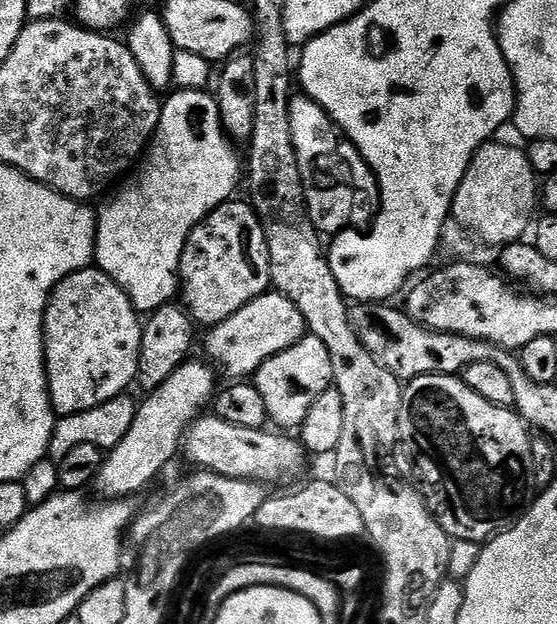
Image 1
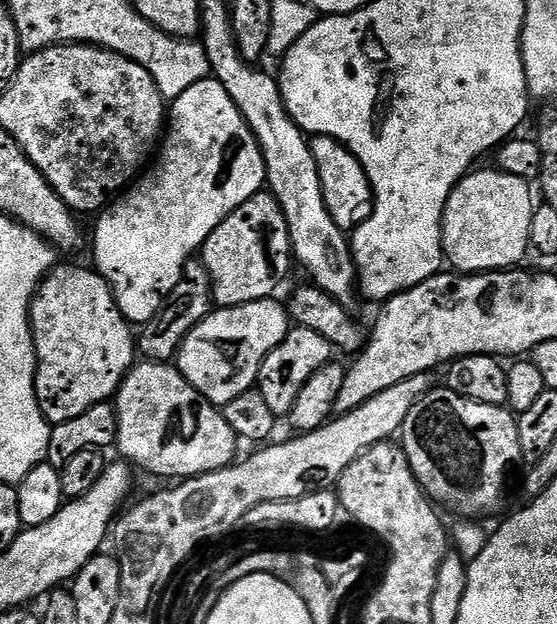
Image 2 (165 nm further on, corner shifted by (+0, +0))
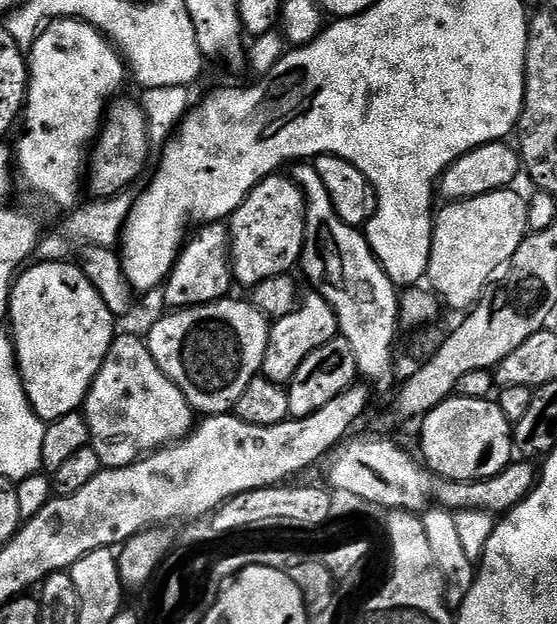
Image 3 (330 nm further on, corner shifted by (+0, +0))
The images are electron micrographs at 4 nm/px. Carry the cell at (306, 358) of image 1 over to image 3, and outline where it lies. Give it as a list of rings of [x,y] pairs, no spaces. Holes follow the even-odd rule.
[[[309,291],[308,297],[301,299],[296,308],[286,318],[275,321],[268,330],[268,345],[264,355],[262,375],[275,384],[289,385],[294,374],[298,374],[298,366],[318,350],[318,346],[326,346],[326,342],[337,339],[340,327],[334,310],[322,298],[319,292]]]

